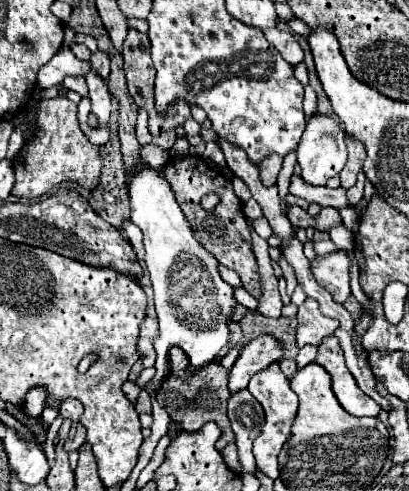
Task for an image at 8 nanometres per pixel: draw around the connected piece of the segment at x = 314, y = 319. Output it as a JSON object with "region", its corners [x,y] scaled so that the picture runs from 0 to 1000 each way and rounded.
{"region":[[[758,605],[729,625],[729,707],[743,703],[782,703],[782,695],[817,678],[809,648],[782,637],[778,617]]]}

